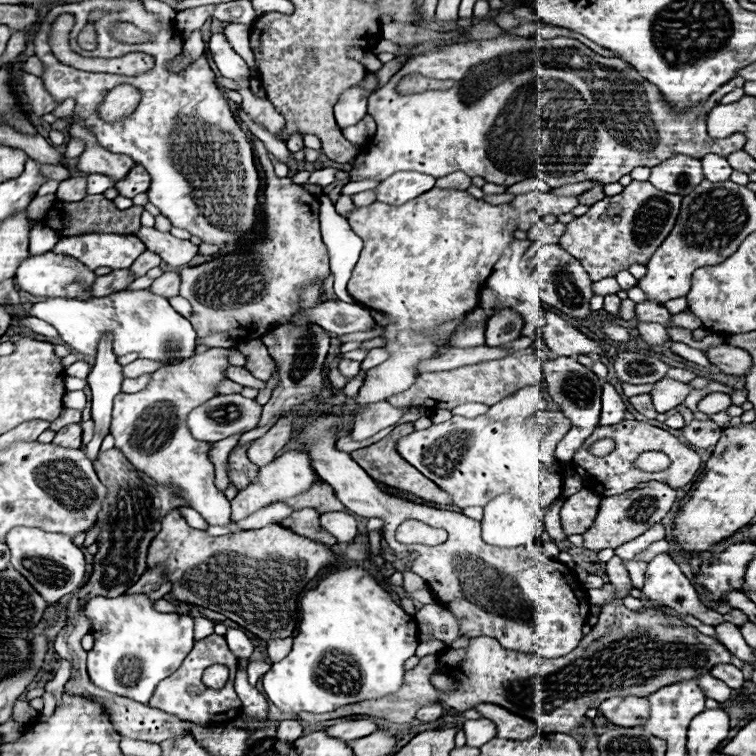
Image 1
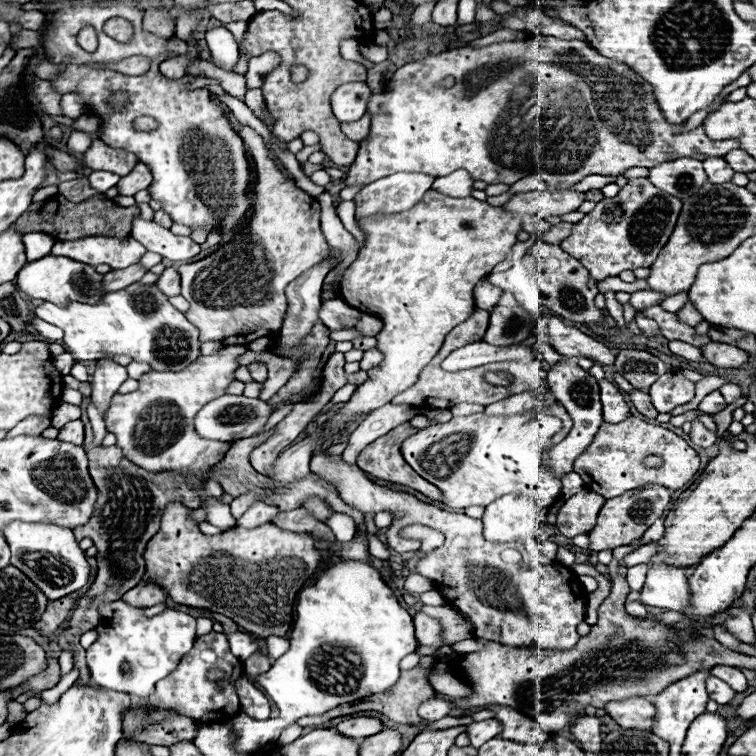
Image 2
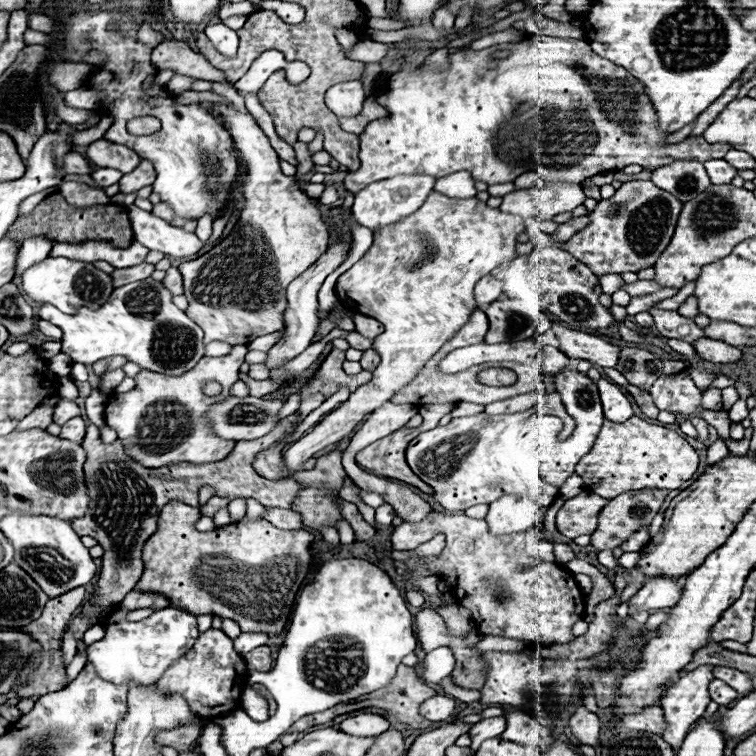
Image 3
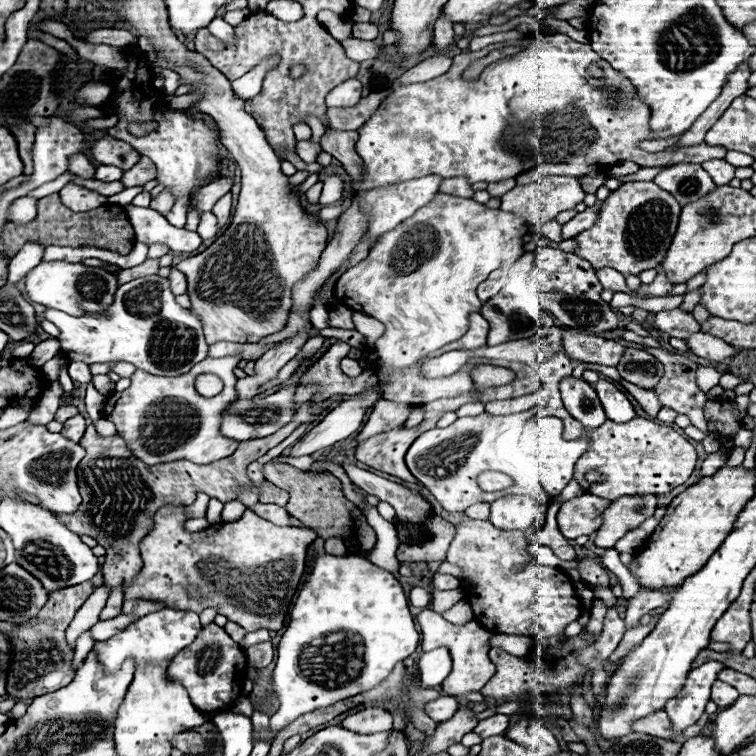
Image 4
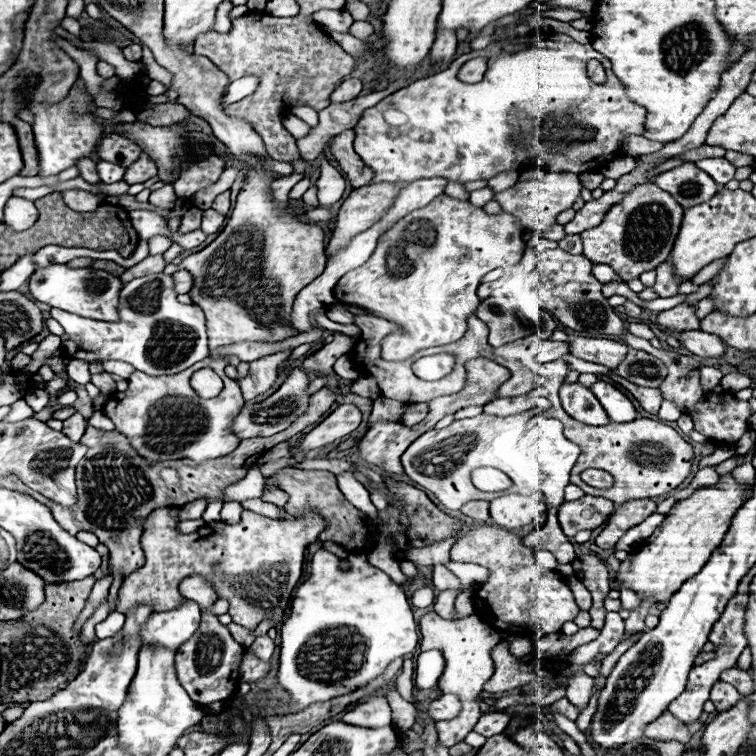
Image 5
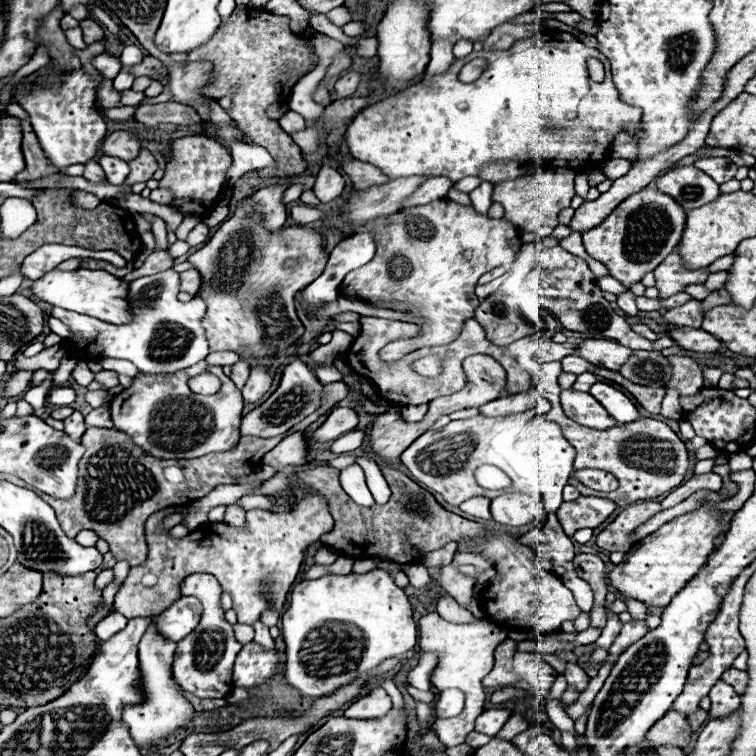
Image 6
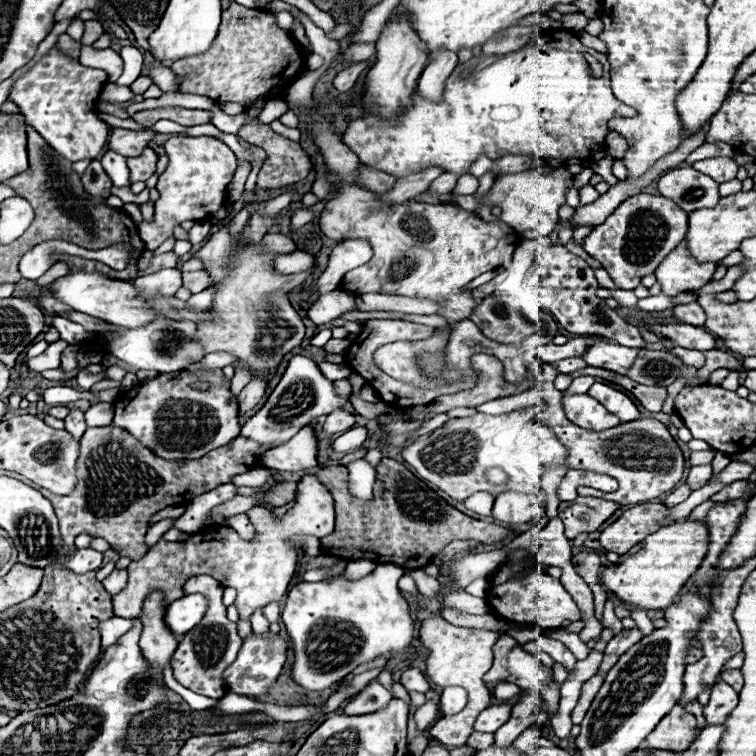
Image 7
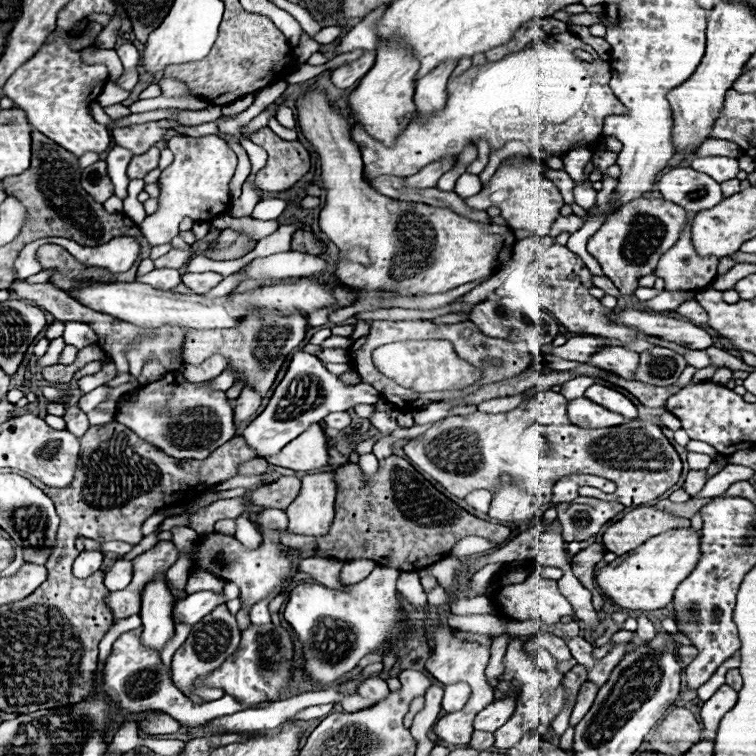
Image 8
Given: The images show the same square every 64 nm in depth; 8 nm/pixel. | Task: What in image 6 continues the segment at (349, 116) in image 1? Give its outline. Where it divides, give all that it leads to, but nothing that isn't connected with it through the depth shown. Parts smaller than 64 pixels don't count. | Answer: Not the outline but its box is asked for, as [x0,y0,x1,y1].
[336,72,360,98]

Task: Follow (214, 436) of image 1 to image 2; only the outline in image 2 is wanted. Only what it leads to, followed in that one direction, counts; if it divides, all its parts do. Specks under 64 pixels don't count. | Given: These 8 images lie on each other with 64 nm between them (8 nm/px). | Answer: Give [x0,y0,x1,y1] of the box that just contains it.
[194,394,272,442]

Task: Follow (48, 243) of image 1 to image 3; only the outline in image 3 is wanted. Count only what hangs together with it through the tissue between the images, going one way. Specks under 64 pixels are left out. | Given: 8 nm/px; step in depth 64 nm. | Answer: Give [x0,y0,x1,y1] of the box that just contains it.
[16,236,52,276]

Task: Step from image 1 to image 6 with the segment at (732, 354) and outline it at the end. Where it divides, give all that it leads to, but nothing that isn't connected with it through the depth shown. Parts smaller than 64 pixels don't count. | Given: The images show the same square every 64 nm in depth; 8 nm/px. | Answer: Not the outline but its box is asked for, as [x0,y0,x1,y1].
[668,328,720,354]

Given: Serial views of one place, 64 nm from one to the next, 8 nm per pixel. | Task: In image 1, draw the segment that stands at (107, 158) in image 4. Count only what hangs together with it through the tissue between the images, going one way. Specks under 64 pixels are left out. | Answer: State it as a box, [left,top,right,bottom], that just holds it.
[70,126,134,180]

